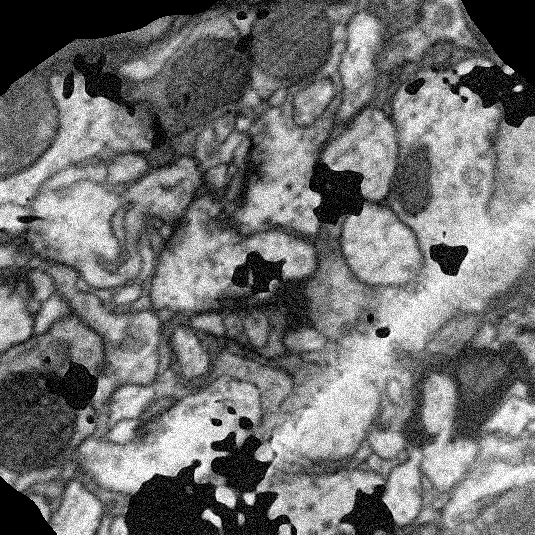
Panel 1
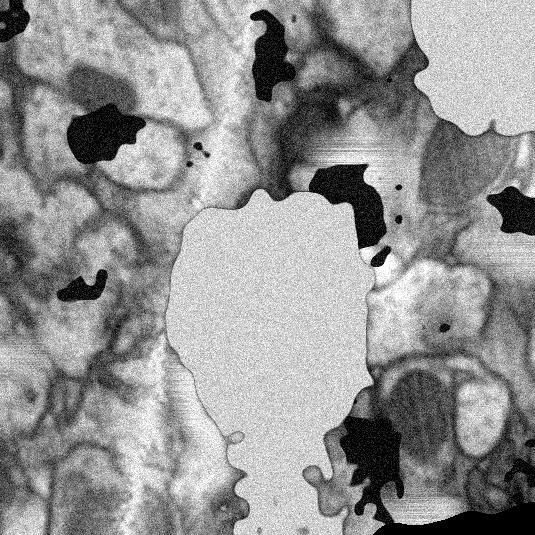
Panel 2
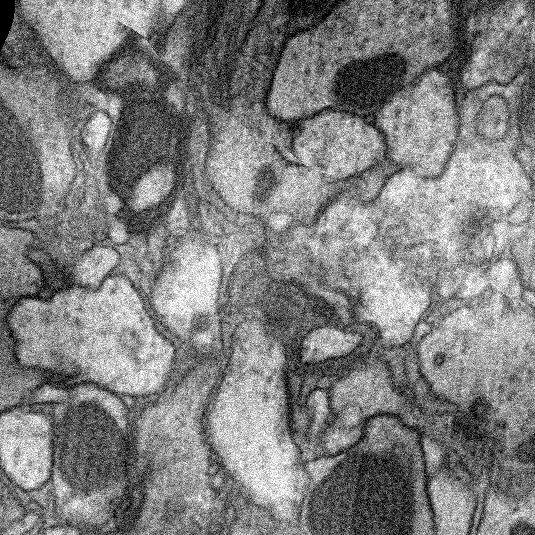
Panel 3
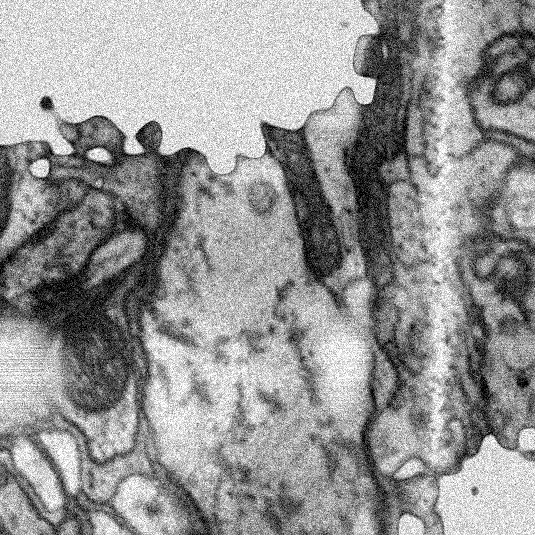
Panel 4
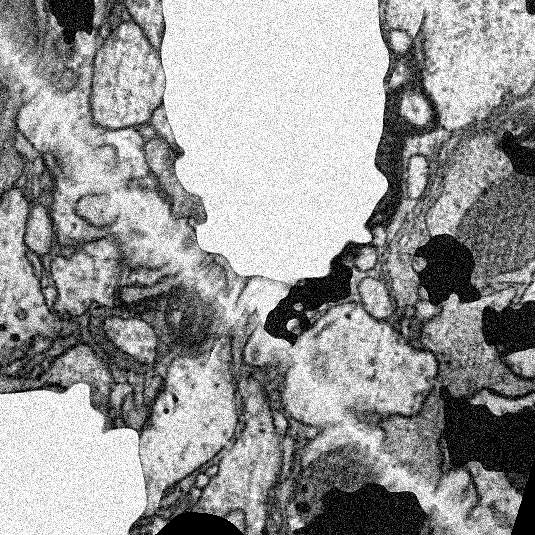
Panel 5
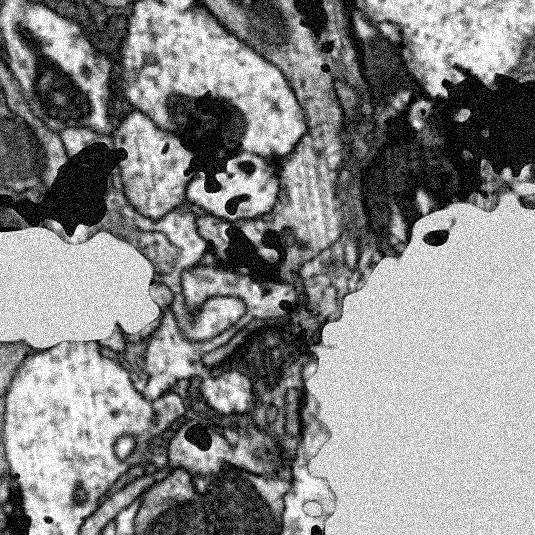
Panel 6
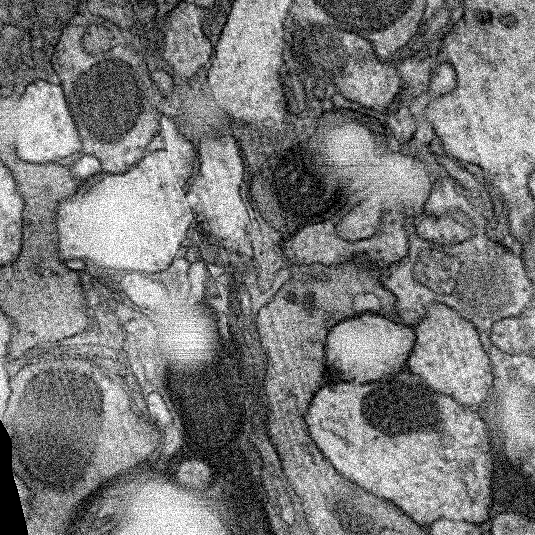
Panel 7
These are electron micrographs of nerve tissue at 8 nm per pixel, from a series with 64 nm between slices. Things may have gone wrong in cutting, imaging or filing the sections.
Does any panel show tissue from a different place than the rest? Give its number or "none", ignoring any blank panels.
4

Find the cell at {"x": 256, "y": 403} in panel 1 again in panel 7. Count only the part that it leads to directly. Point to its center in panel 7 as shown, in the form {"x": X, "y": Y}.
{"x": 245, "y": 81}

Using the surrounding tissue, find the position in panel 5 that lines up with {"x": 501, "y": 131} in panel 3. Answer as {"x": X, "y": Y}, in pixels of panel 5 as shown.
{"x": 49, "y": 57}

